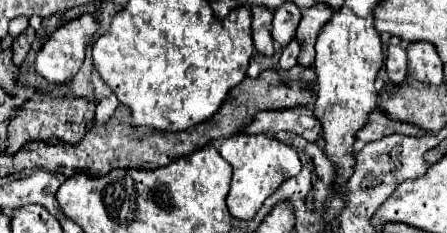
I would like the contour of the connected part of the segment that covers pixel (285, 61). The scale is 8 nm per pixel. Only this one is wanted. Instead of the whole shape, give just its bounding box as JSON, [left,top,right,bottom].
[280,38,300,68]

